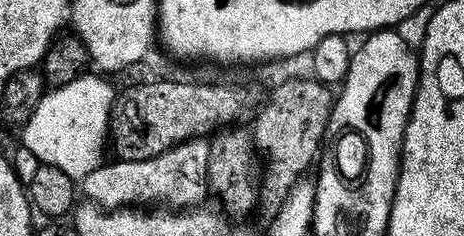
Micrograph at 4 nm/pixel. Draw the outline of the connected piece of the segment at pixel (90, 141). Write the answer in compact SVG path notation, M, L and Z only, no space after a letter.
M85 72L77 80L44 93L29 120L21 126L23 146L36 158L36 163L59 168L74 180L81 180L101 165L104 161L103 142L105 146L111 125L111 106L117 93L116 87L111 87L103 78L106 77Z

